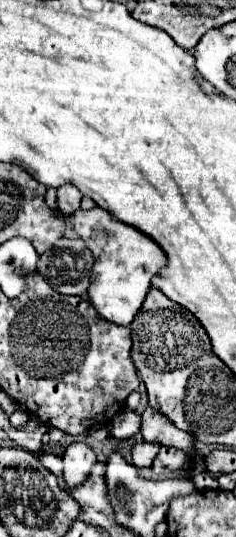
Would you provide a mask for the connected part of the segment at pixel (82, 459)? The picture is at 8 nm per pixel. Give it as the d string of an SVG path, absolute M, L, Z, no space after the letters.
M74 441L64 451L64 481L70 487L82 485L88 479L92 465L96 463L96 453L84 441Z

